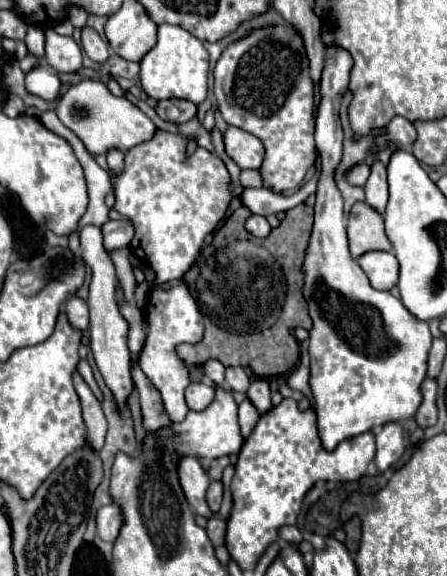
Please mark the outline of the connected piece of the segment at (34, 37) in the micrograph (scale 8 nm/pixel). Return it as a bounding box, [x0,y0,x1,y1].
[25,25,46,60]

